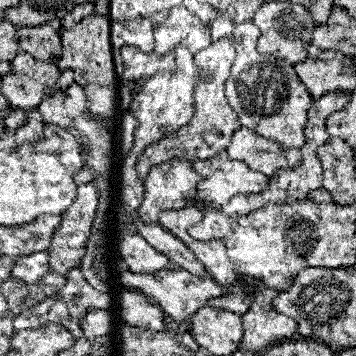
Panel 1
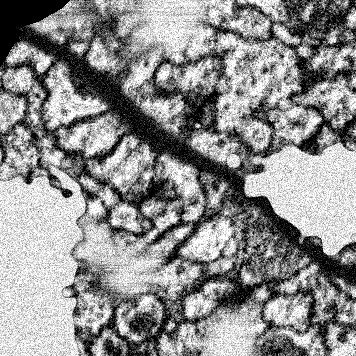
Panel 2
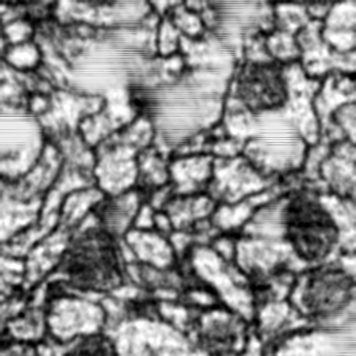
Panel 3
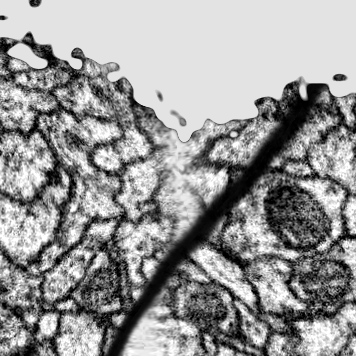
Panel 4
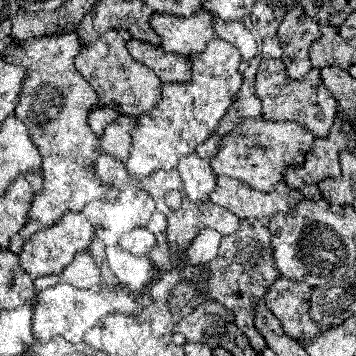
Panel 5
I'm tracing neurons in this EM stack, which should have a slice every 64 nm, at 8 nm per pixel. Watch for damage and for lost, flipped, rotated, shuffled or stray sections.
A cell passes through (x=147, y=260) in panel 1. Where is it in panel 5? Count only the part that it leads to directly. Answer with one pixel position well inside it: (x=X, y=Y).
(x=140, y=242)

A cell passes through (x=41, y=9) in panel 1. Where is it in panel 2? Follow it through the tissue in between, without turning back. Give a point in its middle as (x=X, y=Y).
(x=309, y=1)

